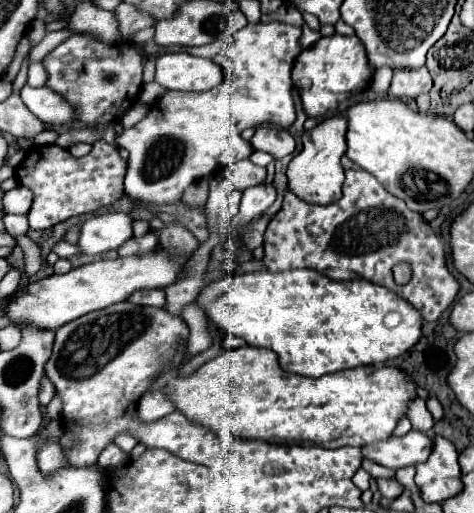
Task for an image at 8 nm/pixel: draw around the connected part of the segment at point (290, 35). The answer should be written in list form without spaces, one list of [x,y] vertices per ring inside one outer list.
[[[285,23],[245,25],[229,39],[229,45],[213,59],[223,69],[223,81],[215,89],[203,93],[167,91],[135,127],[125,129],[121,135],[117,135],[117,145],[129,151],[125,193],[129,193],[133,201],[143,201],[143,203],[167,205],[179,201],[183,191],[195,179],[207,177],[215,171],[221,153],[225,153],[229,145],[231,149],[235,149],[235,161],[251,155],[253,145],[251,141],[245,141],[241,137],[243,129],[255,127],[263,121],[273,121],[277,125],[289,127],[295,121],[295,101],[291,95],[293,91],[291,69],[297,55],[303,51],[299,39],[301,39],[301,27],[295,25],[285,25]]]

